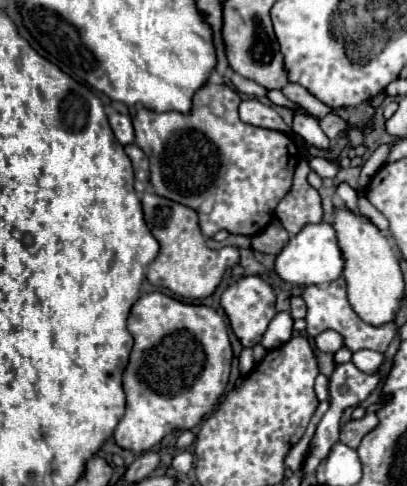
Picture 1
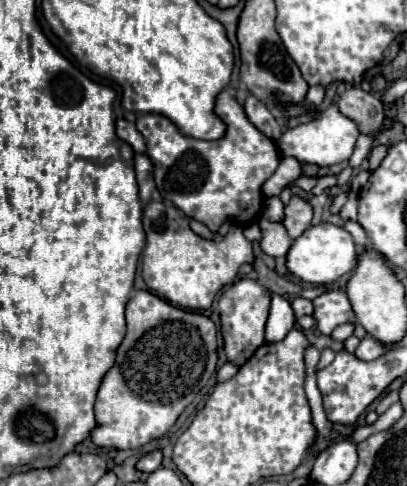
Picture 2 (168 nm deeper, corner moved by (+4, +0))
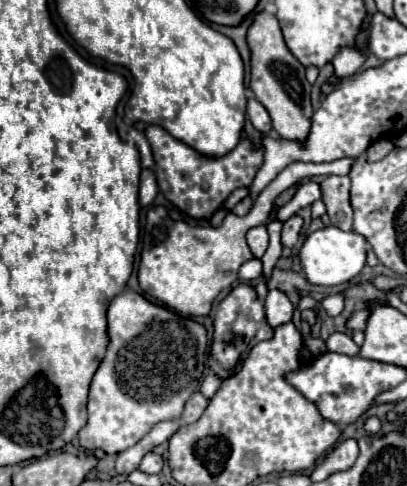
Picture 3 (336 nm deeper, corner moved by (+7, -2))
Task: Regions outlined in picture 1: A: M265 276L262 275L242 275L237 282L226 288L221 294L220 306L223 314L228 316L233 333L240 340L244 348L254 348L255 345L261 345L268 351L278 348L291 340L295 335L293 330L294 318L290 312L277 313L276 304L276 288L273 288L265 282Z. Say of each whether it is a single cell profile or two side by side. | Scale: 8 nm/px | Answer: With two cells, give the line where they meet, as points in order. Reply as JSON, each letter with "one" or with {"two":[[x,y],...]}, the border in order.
{"A":{"two":[[277,313],[270,320],[260,342]]}}

